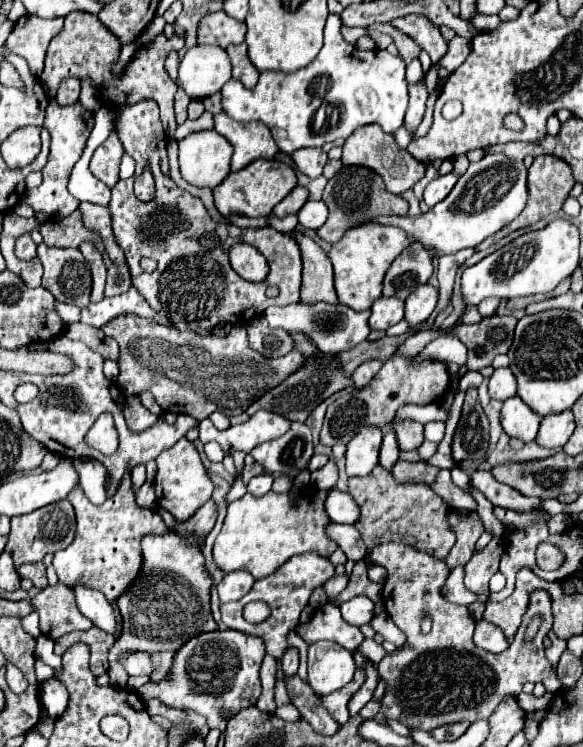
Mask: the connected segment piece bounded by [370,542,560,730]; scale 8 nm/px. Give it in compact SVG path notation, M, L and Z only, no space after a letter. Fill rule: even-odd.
M390 542L384 546L376 546L370 552L372 562L384 566L388 570L388 578L382 590L384 596L384 606L394 624L406 634L406 644L396 648L394 652L386 654L380 664L378 664L378 674L380 680L386 682L386 692L382 698L380 714L392 720L398 720L400 724L408 728L418 728L418 730L434 730L436 726L446 726L446 724L456 724L456 722L476 722L476 720L486 720L490 714L496 710L496 706L502 702L504 696L518 696L522 692L522 686L526 682L542 682L548 692L560 690L560 680L556 678L556 672L552 672L552 666L548 666L548 660L544 656L544 646L542 640L548 636L552 629L554 618L552 615L552 603L548 592L536 590L530 595L530 604L522 617L522 622L514 637L514 642L500 654L490 654L482 648L476 648L472 642L474 634L474 620L468 614L466 606L452 604L442 598L440 588L445 584L450 570L446 568L444 560L436 560L428 556L426 552L412 550L410 546ZM430 616L432 618L432 630L430 634L420 632L422 620ZM534 616L540 616L543 620L542 626L538 630L538 636L534 642L524 644L524 628Z

